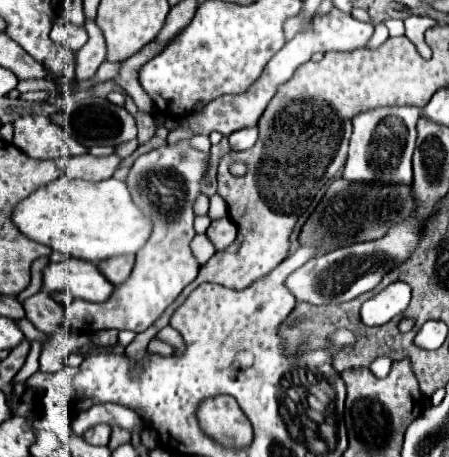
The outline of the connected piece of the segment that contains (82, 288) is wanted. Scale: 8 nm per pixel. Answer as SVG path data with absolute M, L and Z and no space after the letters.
M64 258L62 262L50 262L44 268L42 274L42 282L44 288L50 292L64 292L70 290L76 298L88 300L88 302L104 302L110 294L112 294L112 284L100 274L100 270L96 268L96 264L86 262L86 260L74 260L74 258Z

